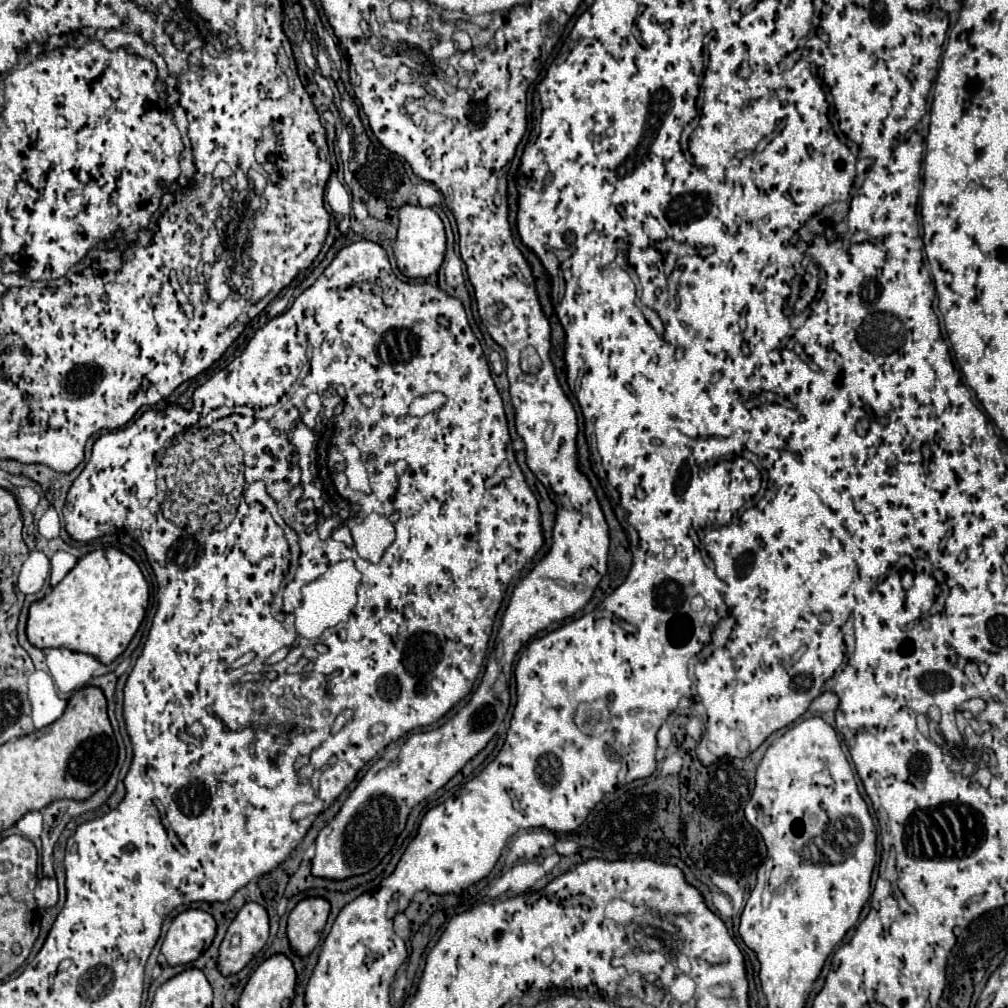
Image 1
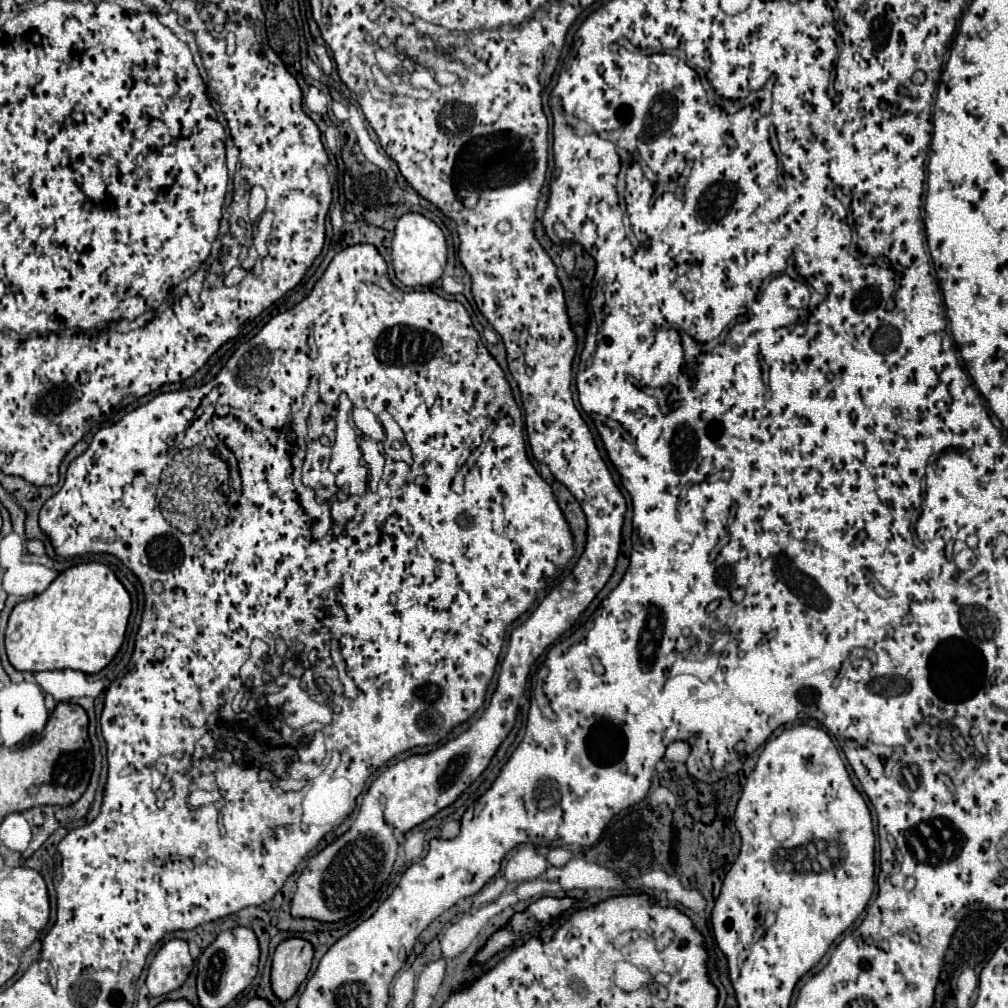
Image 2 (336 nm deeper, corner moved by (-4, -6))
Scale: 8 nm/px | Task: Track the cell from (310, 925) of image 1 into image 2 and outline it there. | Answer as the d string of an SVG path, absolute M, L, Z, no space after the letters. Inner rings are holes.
M302 938L284 940L272 958L272 992L280 1000L288 1000L296 994L298 986L306 980L312 964L312 944Z

